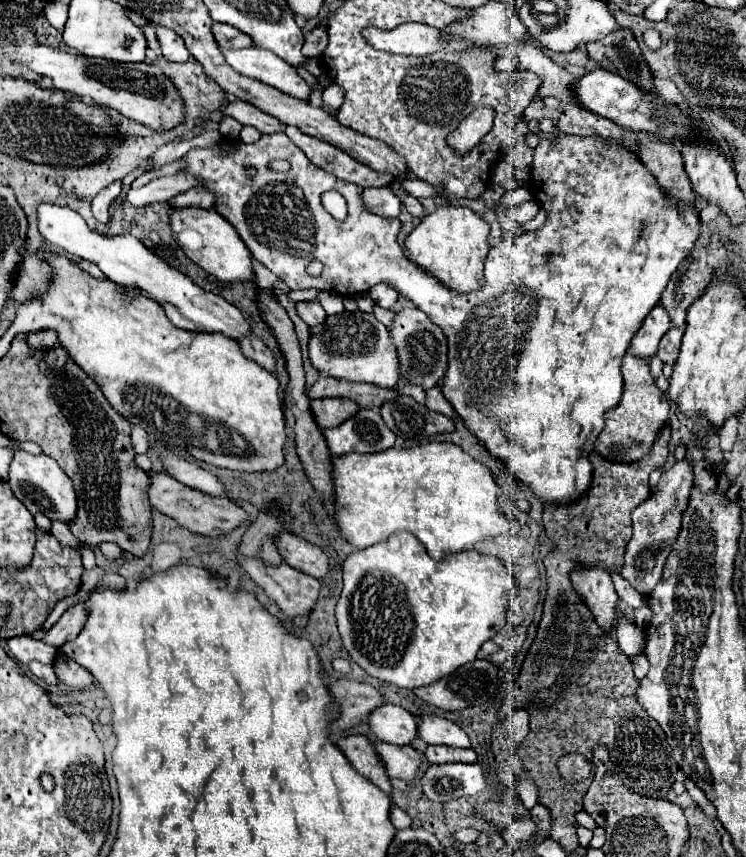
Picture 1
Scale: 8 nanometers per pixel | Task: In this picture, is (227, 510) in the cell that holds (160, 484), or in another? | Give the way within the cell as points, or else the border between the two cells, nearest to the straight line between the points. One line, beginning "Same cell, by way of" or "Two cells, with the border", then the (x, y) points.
Same cell, by way of (209, 504), (222, 511)

